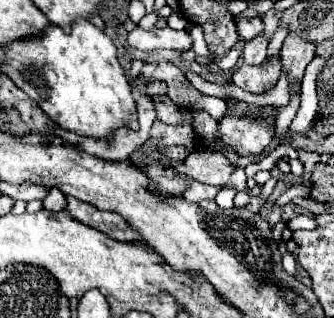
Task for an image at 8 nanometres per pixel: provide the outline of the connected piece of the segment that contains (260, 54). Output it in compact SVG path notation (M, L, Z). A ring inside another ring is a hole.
M257 36L249 40L243 48L243 64L261 64L267 58L267 40L263 36Z

